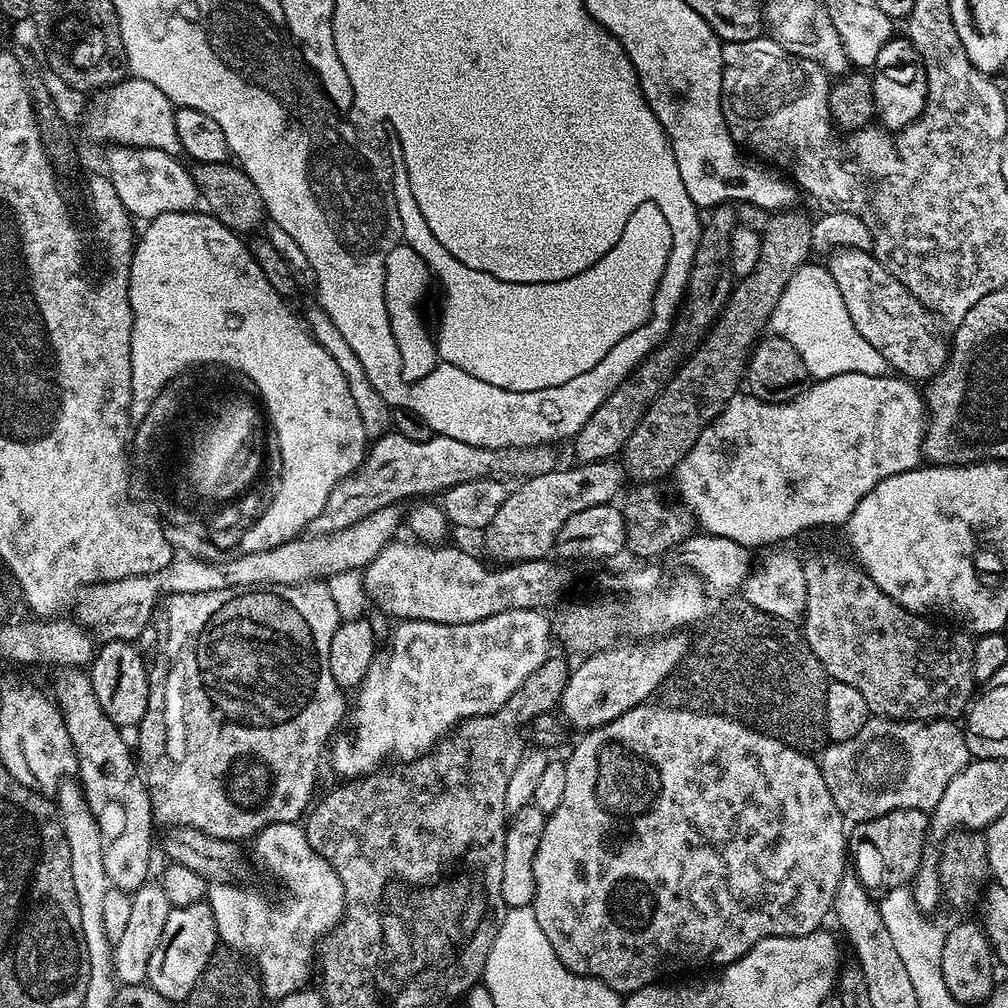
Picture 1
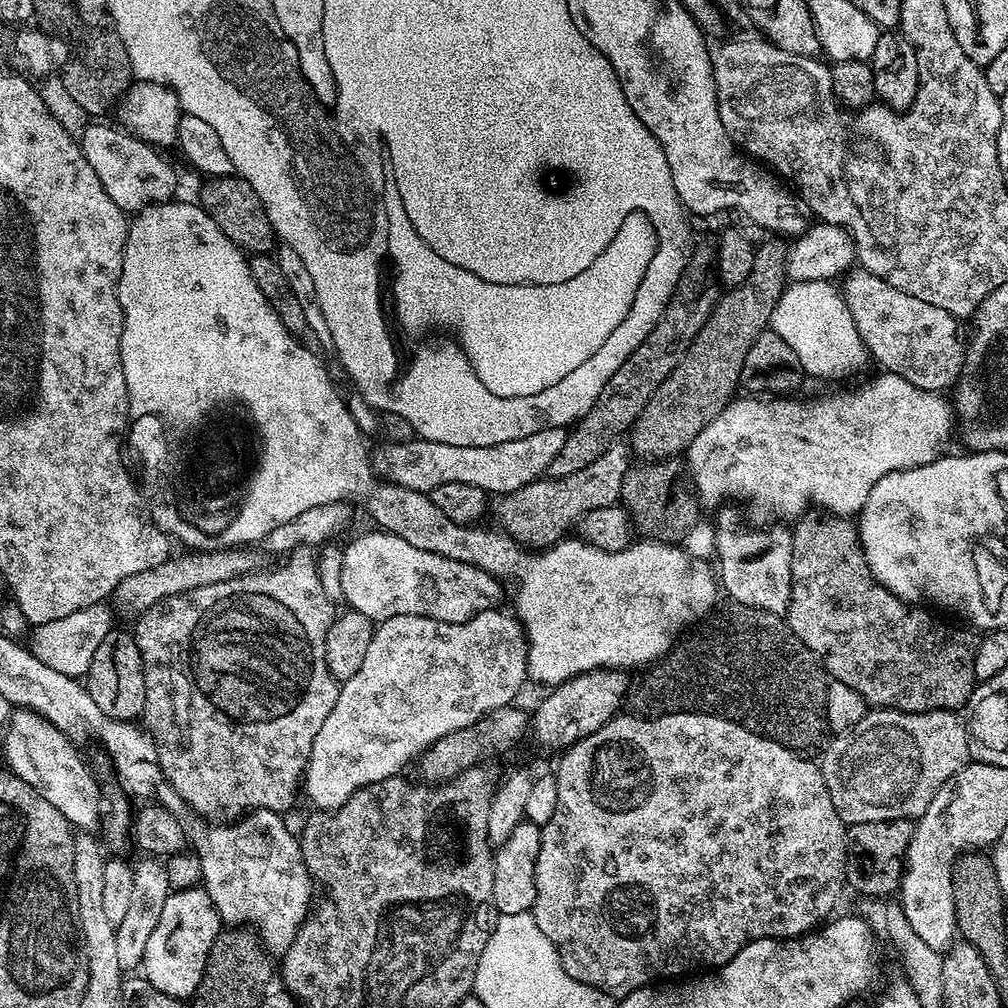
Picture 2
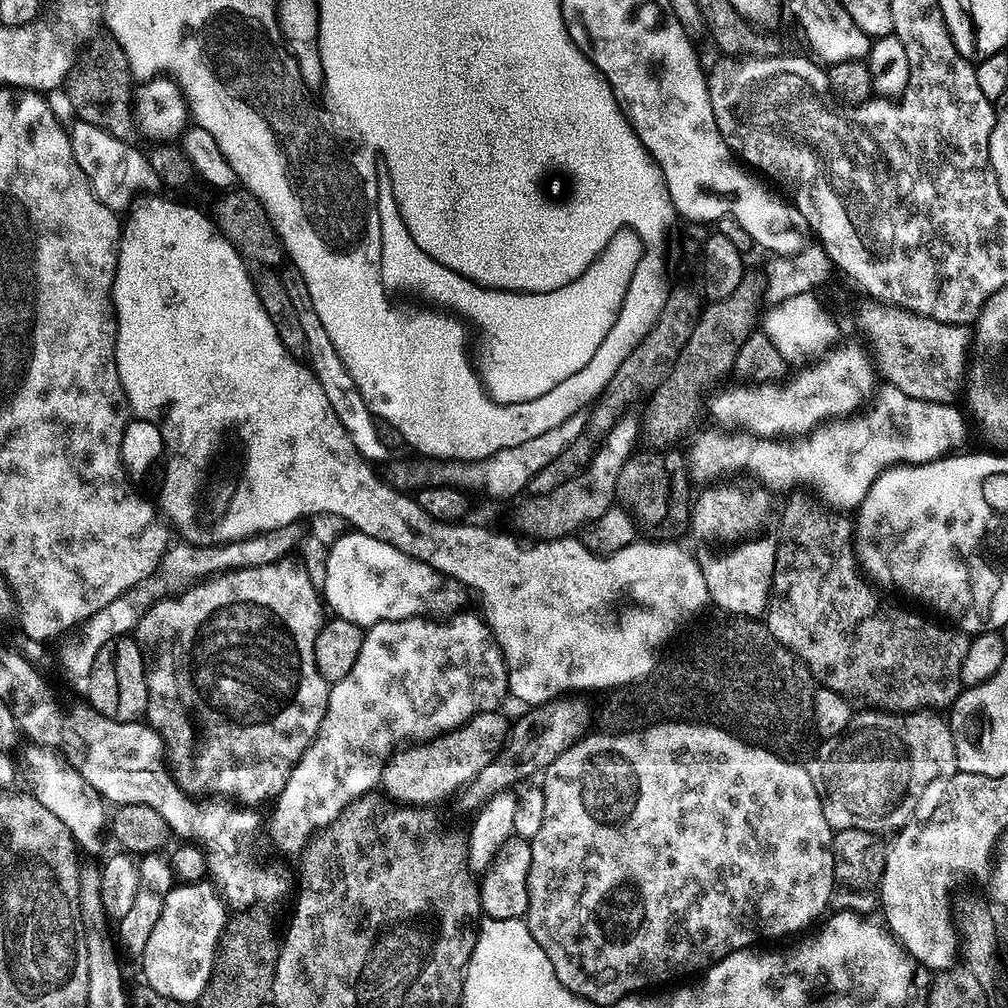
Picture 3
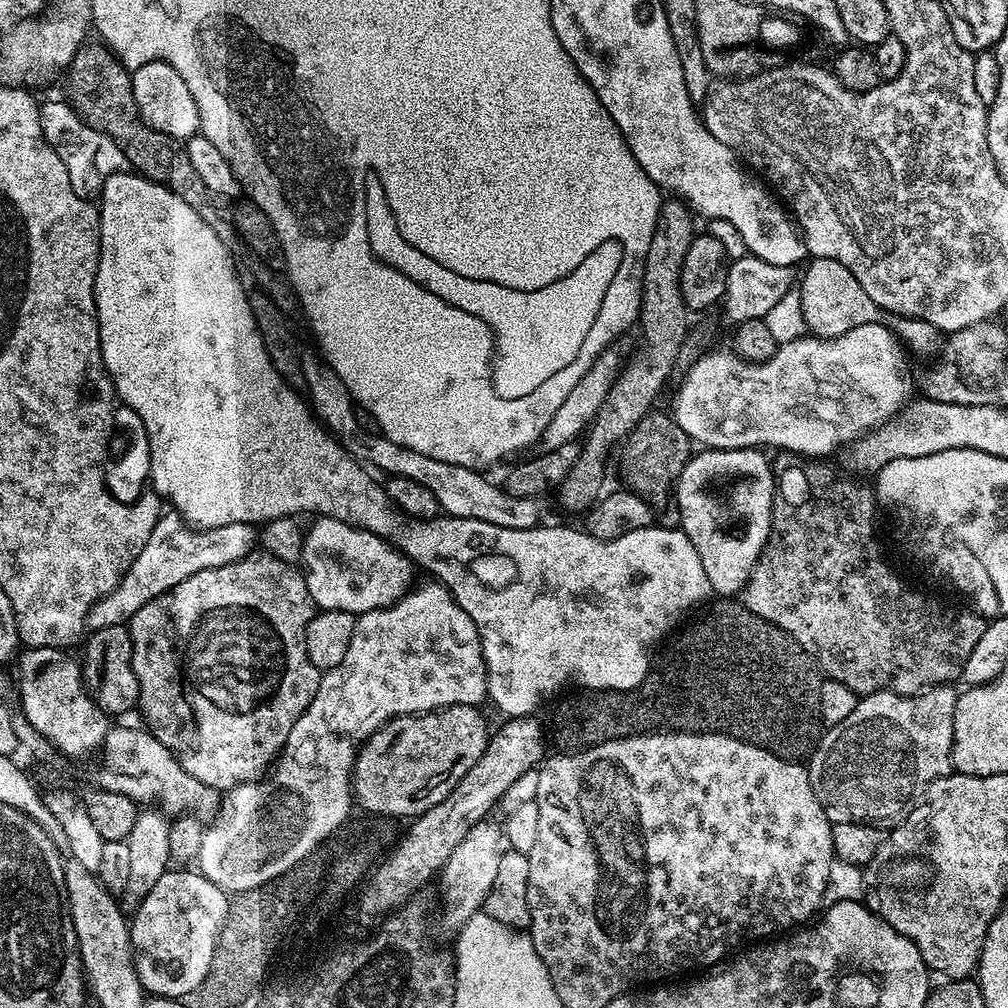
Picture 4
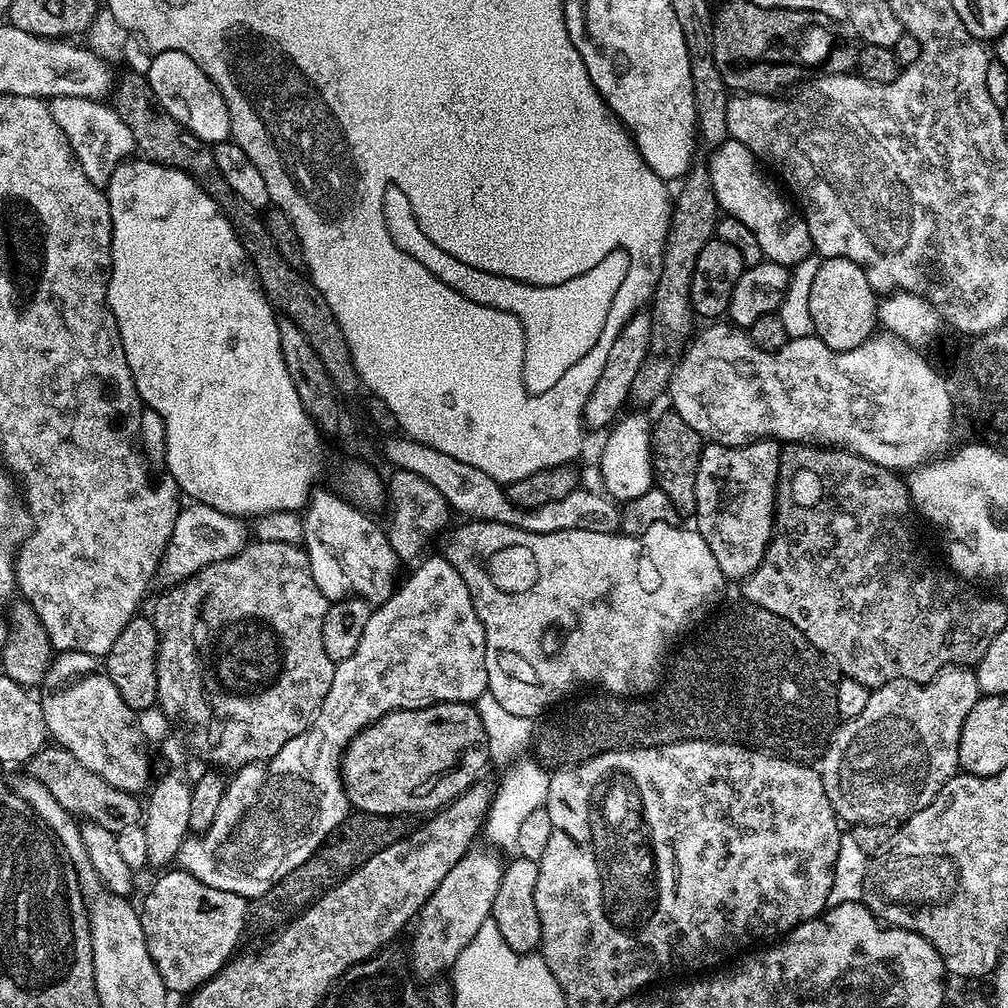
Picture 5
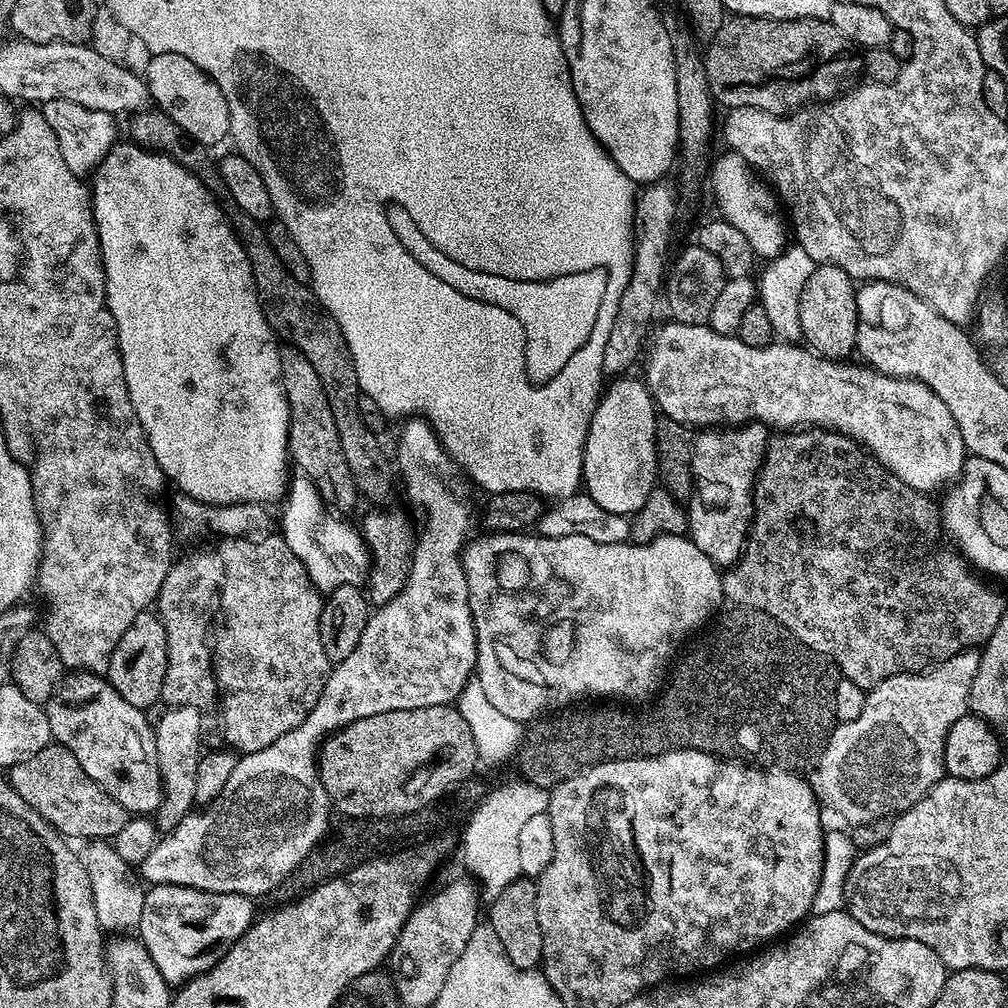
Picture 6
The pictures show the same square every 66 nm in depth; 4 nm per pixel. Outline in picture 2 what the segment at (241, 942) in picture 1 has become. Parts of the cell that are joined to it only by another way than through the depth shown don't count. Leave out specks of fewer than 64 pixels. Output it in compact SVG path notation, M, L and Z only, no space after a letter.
M268 808L253 811L245 819L248 821L243 821L244 832L238 837L238 842L234 842L234 850L241 857L257 856L260 864L256 860L248 860L244 868L235 869L236 880L209 879L206 884L206 891L217 912L222 914L223 923L228 926L243 925L244 912L252 912L258 935L264 941L264 947L272 954L288 951L300 925L304 923L304 917L309 915L314 904L314 877L304 861L299 839L295 835L292 837L291 830L282 819L281 813L271 812Z

